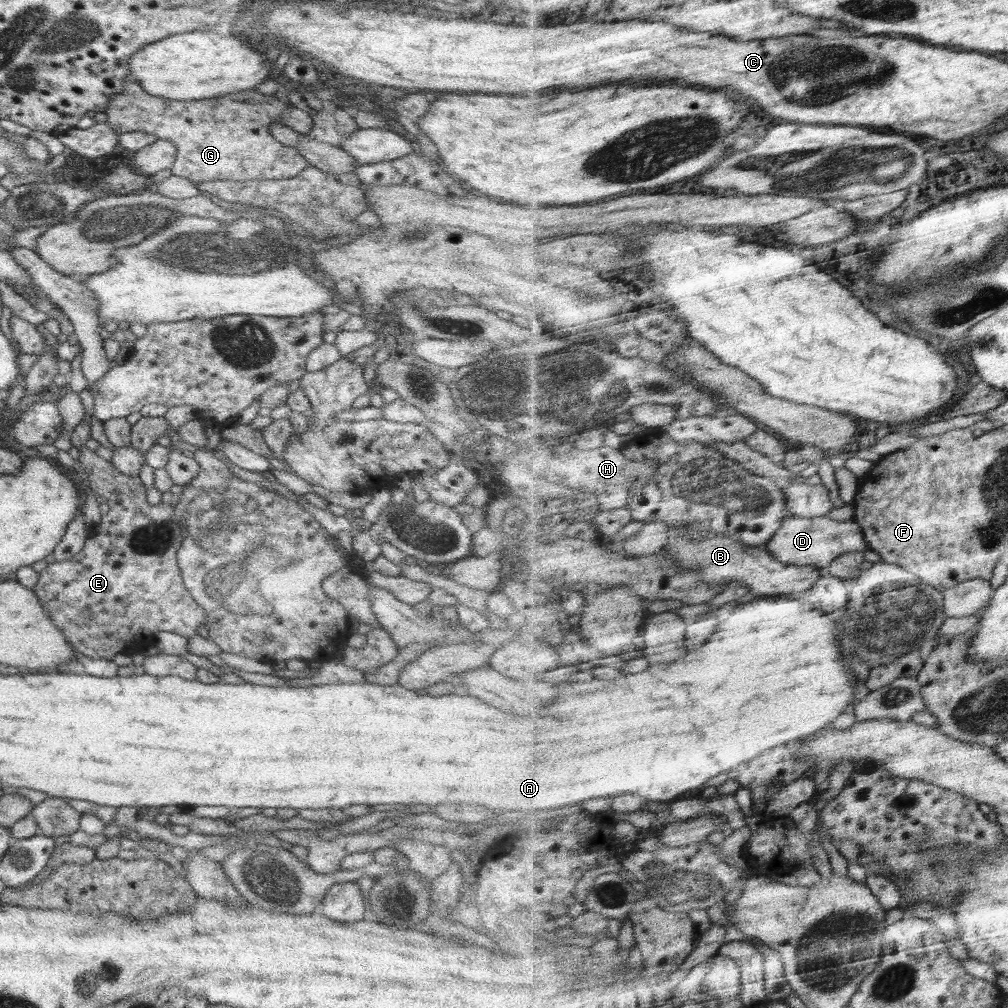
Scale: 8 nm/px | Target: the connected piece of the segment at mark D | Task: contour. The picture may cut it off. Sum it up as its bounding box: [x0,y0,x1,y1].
[764,514,871,566]

